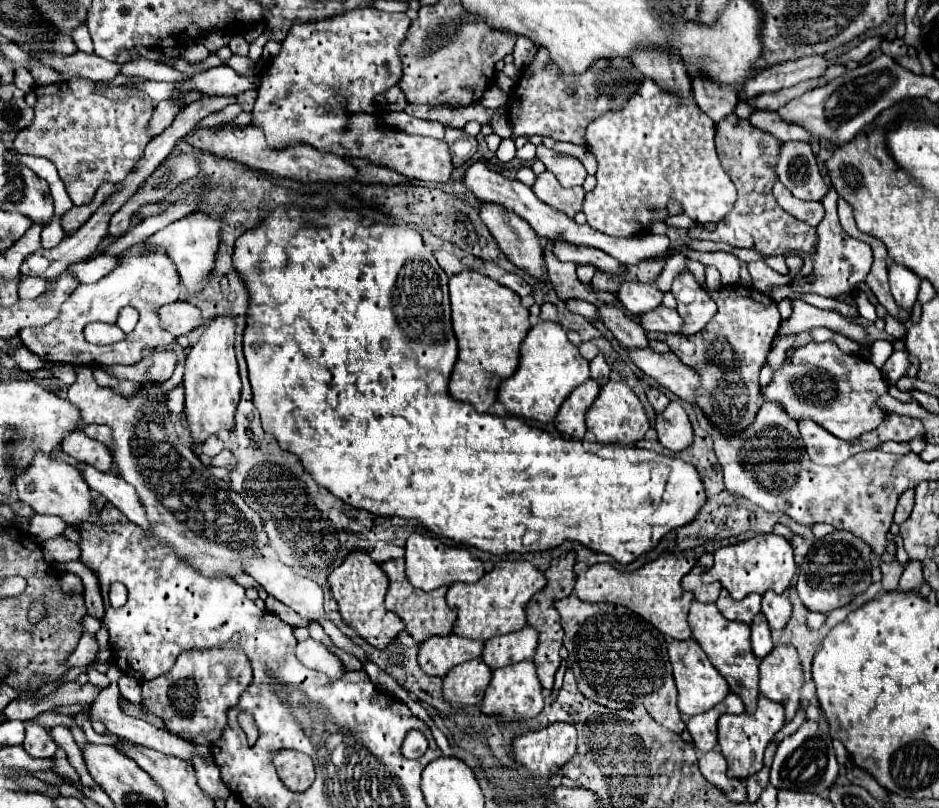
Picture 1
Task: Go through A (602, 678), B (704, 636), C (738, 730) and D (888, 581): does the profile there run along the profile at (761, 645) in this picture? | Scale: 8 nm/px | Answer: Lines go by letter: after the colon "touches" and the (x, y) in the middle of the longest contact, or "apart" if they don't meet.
A: apart
B: touches (750, 643)
C: apart
D: apart

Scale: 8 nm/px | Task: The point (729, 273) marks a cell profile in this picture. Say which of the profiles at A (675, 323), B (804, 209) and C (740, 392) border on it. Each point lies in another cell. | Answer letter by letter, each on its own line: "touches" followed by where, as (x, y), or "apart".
A: apart
B: apart
C: touches (730, 284)

